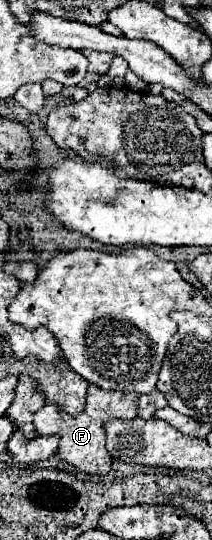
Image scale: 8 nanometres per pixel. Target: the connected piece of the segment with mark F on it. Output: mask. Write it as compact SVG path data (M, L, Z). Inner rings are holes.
M89 384L85 412L79 416L71 416L57 404L45 404L41 410L35 412L35 430L37 434L59 434L59 456L65 456L65 462L75 466L77 470L89 474L107 474L111 470L111 456L105 448L105 420L109 418L123 418L131 420L137 418L137 400L139 396L133 392L121 390L103 390Z

